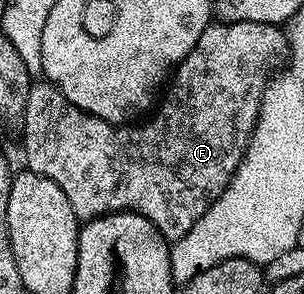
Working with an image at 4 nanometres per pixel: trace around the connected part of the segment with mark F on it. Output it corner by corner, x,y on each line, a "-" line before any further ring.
250,21
211,23
203,31
203,35
199,35
199,43
195,43
193,50
181,60
180,65
172,74
155,112
145,119
150,119
150,121
142,120
140,123
126,123
119,126
112,125
109,121
99,119
90,113
85,113
79,107
72,105
54,85
44,79
38,80
38,85
36,82
29,86
27,107
25,108
23,136
25,136
25,161
29,164
26,165
28,172
38,173
51,179
51,183
55,183
55,187
59,187
59,191
63,191
63,195
67,195
67,203
71,203
71,211
75,211
75,215
82,222
92,221
94,217
105,217
108,213
138,213
146,217
165,236
166,241
170,243
177,241
183,235
187,235
187,231
191,231
191,227
195,227
195,223
199,223
199,219
207,211
207,207
211,207
211,203
215,203
215,199
219,199
219,195
231,183
231,179
243,159
245,149
249,145
253,128
257,125
257,116
261,110
265,86
271,77
269,60
273,56
284,58
286,53
287,37
278,26
251,23

